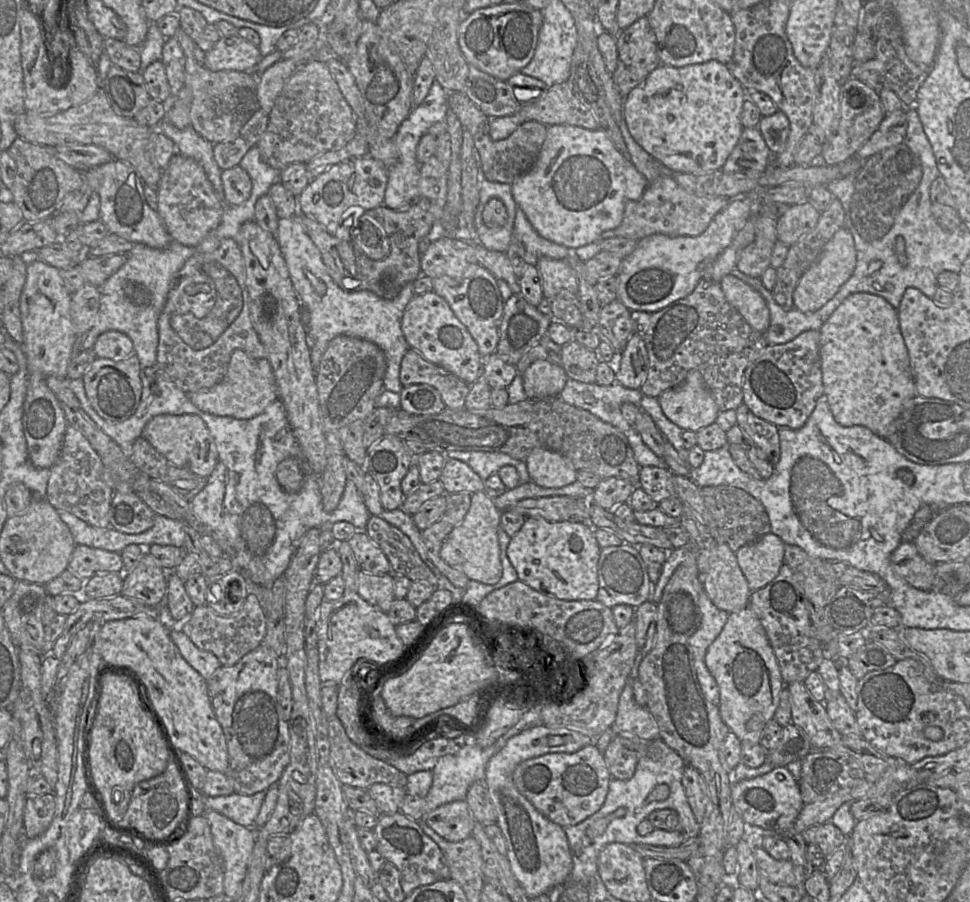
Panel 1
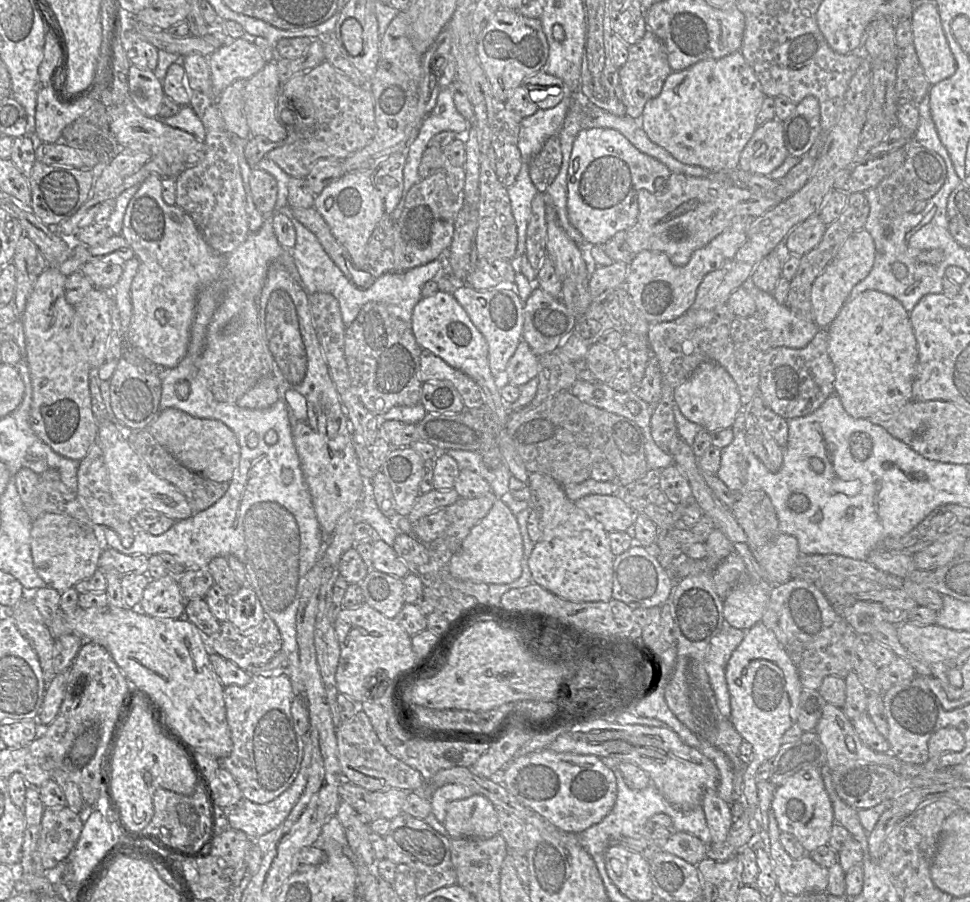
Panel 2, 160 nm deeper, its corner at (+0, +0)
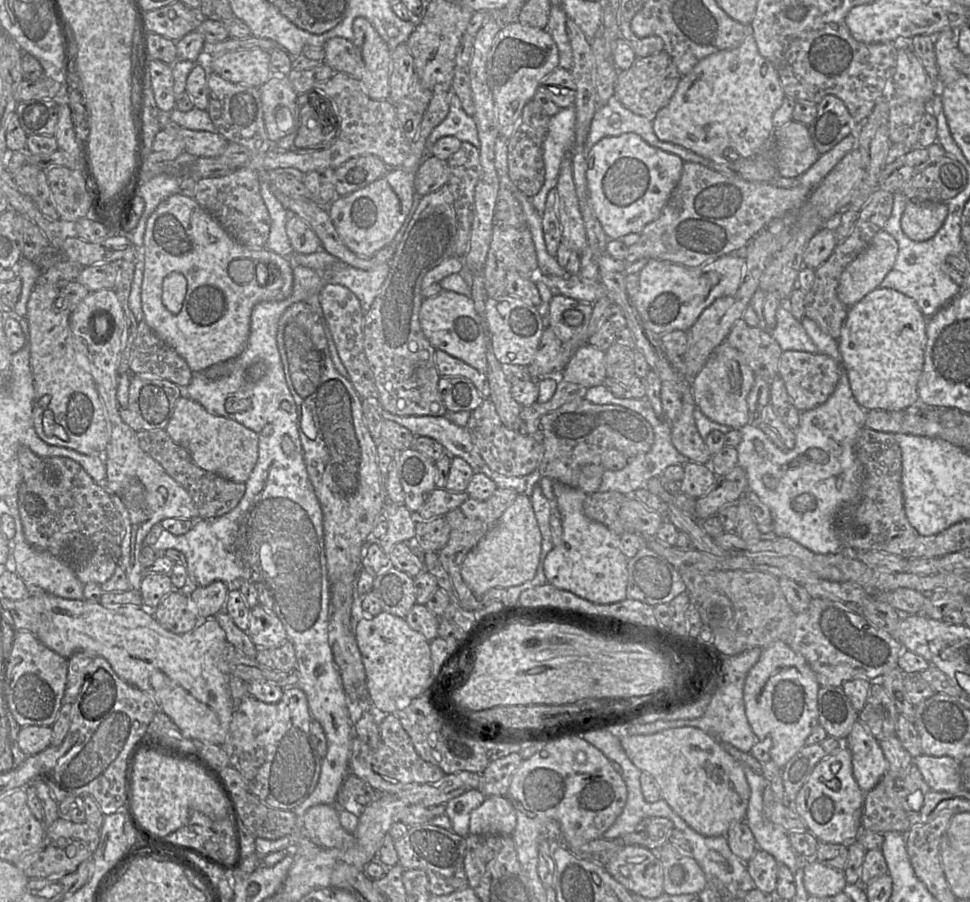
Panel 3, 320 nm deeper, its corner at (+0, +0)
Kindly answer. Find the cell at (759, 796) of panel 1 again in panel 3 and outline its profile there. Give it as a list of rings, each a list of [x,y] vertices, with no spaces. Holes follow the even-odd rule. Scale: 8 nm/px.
[[[847,746],[821,760],[813,769],[807,782],[799,790],[793,807],[806,824],[806,830],[813,834],[819,843],[845,844],[851,843],[862,830],[862,811],[865,792],[857,784],[852,769],[852,755]]]

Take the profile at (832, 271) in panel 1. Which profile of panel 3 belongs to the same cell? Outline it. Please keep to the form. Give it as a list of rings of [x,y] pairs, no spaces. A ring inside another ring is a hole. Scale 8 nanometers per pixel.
[[[879,231],[863,250],[843,271],[837,288],[837,296],[848,307],[853,306],[869,292],[877,289],[893,268],[898,254],[898,243],[893,236]]]

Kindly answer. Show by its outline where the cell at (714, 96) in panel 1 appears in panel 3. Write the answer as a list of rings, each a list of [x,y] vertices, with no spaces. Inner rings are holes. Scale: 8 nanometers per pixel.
[[[749,32],[738,47],[708,55],[681,77],[669,102],[653,118],[653,130],[659,140],[682,146],[712,161],[735,162],[752,158],[773,136],[773,114],[785,97],[775,68],[760,54]]]

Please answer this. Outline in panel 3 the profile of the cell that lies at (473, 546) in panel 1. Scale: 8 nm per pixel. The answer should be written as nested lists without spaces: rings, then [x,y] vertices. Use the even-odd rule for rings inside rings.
[[[518,494],[495,525],[467,553],[461,564],[461,577],[474,594],[481,596],[492,588],[507,589],[530,581],[536,574],[541,540],[531,500]]]

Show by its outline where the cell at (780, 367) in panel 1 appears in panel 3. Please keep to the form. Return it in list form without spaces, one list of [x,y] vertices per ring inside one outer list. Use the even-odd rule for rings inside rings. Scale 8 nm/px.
[[[783,351],[778,365],[778,375],[784,381],[792,404],[800,412],[812,409],[825,402],[835,390],[840,372],[841,364],[830,356],[806,351]]]

